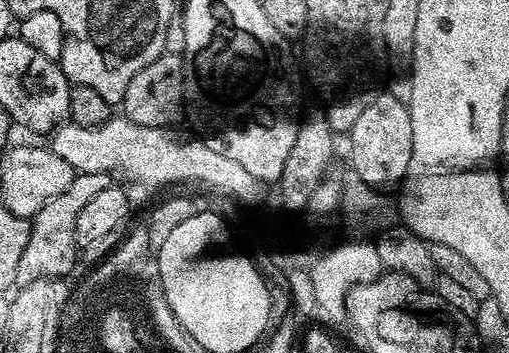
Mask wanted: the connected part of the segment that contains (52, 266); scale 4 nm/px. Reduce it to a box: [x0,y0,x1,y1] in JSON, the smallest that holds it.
[18,172,110,287]

